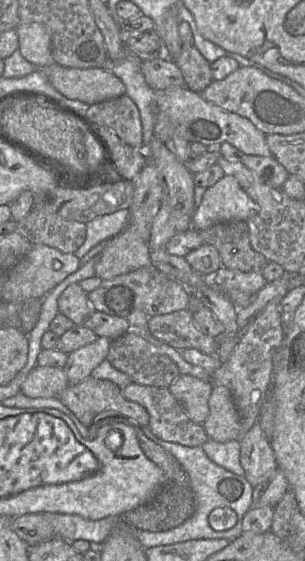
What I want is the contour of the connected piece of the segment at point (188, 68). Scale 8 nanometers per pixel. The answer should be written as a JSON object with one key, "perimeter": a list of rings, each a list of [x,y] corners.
{"perimeter":[[[182,44],[181,52],[174,62],[182,71],[185,86],[194,92],[203,92],[213,81],[210,63],[194,45]]]}

